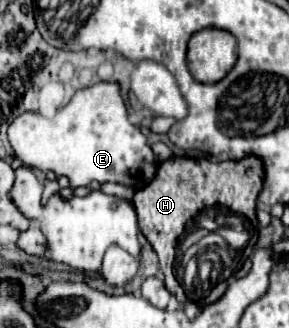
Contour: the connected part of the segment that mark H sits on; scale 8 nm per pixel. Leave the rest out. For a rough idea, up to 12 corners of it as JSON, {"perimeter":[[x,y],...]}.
{"perimeter":[[170,157],[132,203],[174,293],[174,249],[200,207],[256,221],[262,173]]}

